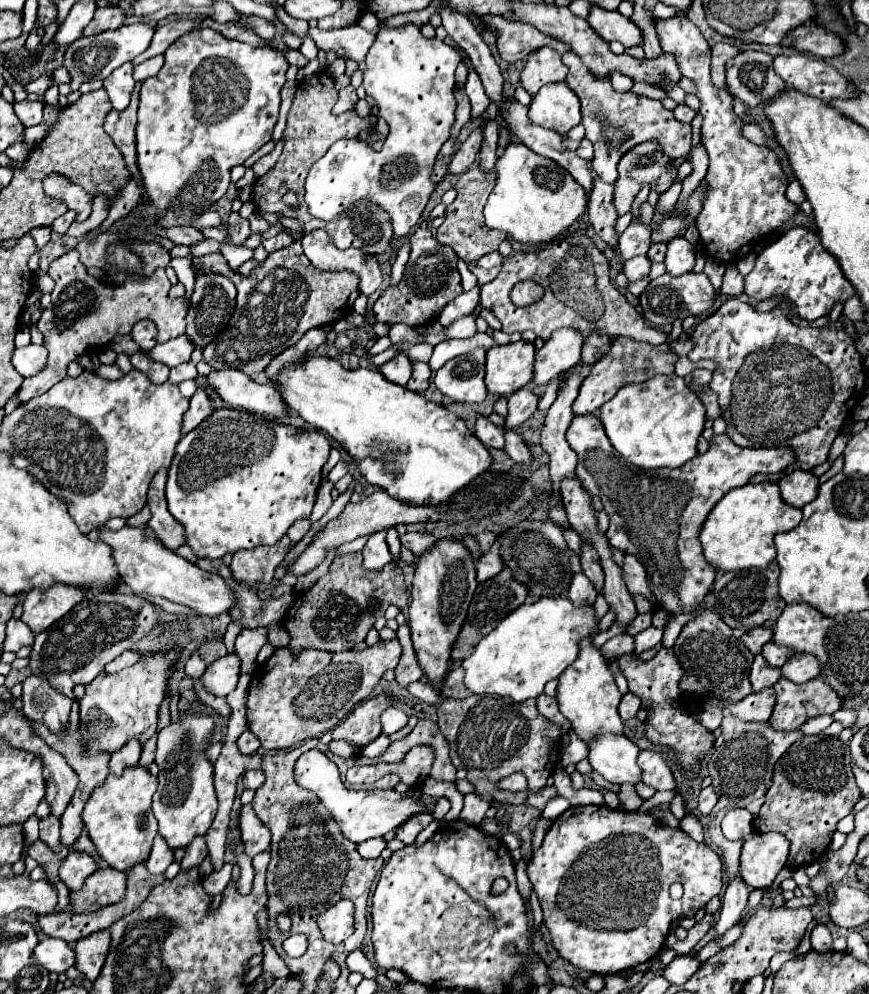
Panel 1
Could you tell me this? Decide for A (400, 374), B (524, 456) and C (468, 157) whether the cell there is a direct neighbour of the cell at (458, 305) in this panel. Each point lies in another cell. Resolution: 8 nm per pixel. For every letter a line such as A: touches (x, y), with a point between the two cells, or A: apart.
A: apart
B: apart
C: apart

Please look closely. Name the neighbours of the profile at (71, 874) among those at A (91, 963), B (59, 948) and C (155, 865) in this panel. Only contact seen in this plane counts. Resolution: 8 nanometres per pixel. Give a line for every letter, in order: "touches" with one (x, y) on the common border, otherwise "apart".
A: apart
B: apart
C: apart

